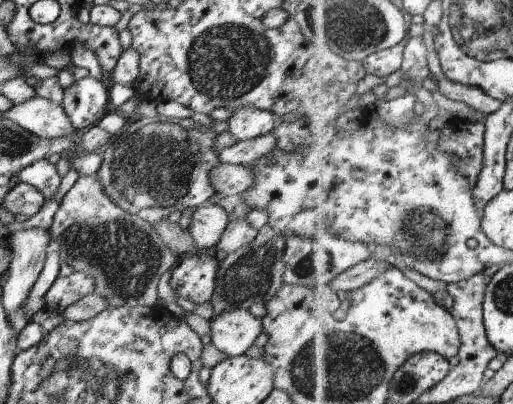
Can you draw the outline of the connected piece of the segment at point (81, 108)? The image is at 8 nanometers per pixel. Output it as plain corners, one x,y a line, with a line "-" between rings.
87,76
80,79
67,89
62,90
62,103
63,111
70,117
71,125
76,131
80,133
97,122
107,112
108,94
101,82
96,81
94,78

